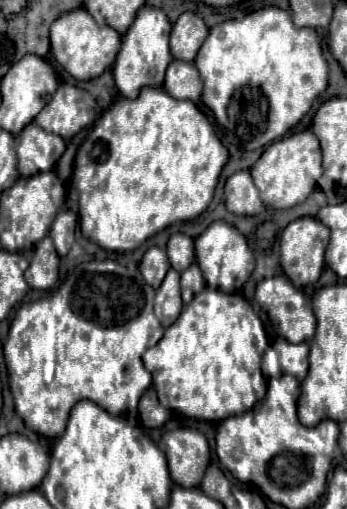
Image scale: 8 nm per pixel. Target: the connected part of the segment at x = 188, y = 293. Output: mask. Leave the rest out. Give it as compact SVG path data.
M193 262L191 268L187 268L185 272L181 272L180 276L181 297L184 304L188 304L194 297L205 288L205 280L203 274L199 270L199 266Z

